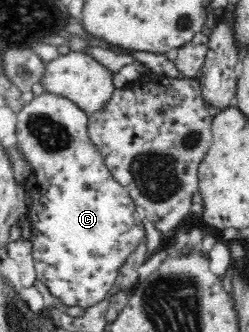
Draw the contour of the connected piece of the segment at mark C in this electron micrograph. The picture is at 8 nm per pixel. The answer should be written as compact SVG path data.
M37 90L36 96L17 113L16 125L18 148L20 149L20 153L22 153L22 157L26 159L27 165L32 168L30 176L27 178L28 183L23 184L23 187L31 194L32 198L32 201L29 202L26 216L33 232L33 257L37 279L41 280L48 287L51 294L57 297L65 306L80 306L80 308L84 308L85 310L106 298L108 292L112 290L116 278L118 278L120 266L126 262L128 256L136 250L138 244L140 244L146 236L146 230L144 229L144 224L141 219L141 211L138 209L137 204L130 198L130 195L126 193L124 187L114 179L112 173L110 173L110 170L106 167L102 155L100 155L96 149L96 145L90 140L87 133L88 121L89 116L75 102L63 96L58 96L57 94Z

